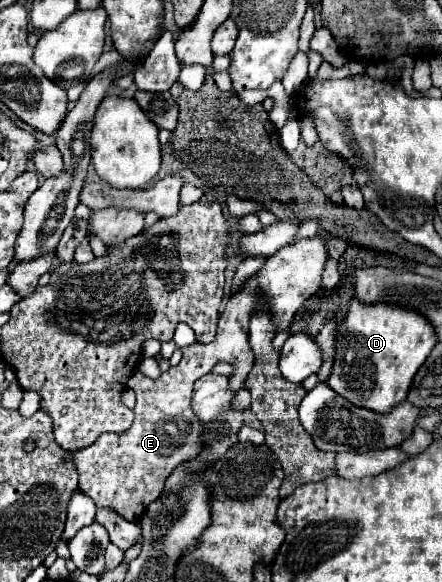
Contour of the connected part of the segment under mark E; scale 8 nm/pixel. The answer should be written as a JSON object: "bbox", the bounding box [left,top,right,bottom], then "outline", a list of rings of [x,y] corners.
{"bbox":[71,236,329,522],"outline":[[[323,236],[297,240],[291,246],[281,248],[273,258],[267,258],[263,268],[245,280],[243,288],[229,296],[225,310],[219,316],[217,336],[211,344],[191,344],[183,348],[183,358],[177,366],[171,366],[157,380],[143,376],[139,370],[131,374],[127,388],[137,394],[135,422],[123,432],[105,432],[91,446],[71,454],[71,462],[79,474],[79,488],[101,506],[117,510],[123,518],[139,522],[145,506],[157,500],[167,476],[185,460],[193,460],[201,452],[201,422],[191,408],[193,382],[209,374],[219,362],[233,366],[229,386],[237,392],[247,374],[253,368],[255,354],[249,346],[249,320],[257,312],[257,306],[267,304],[275,332],[289,328],[293,314],[305,298],[313,296],[321,288],[321,276],[329,262],[329,248]]]}

